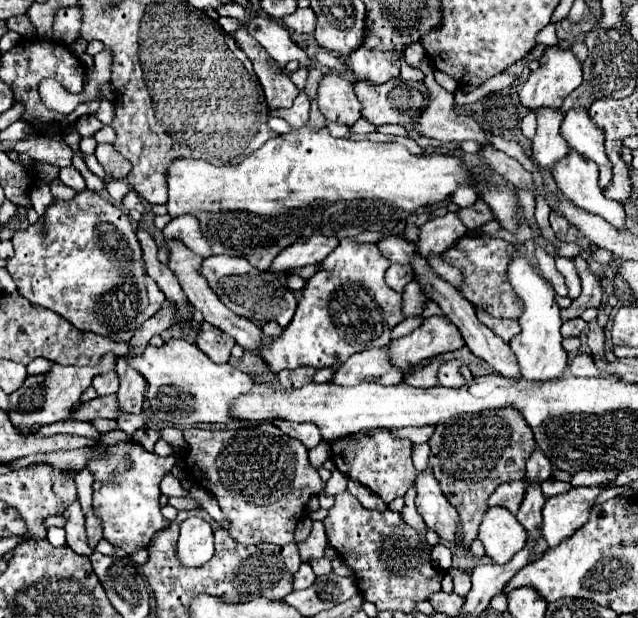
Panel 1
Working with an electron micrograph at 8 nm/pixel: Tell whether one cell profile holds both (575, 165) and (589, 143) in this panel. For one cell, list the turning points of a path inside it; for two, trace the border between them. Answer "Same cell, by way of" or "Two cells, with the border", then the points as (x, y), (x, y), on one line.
Two cells, with the border (571, 149), (578, 152), (586, 160), (591, 160), (597, 164), (599, 168), (599, 187), (603, 191)

